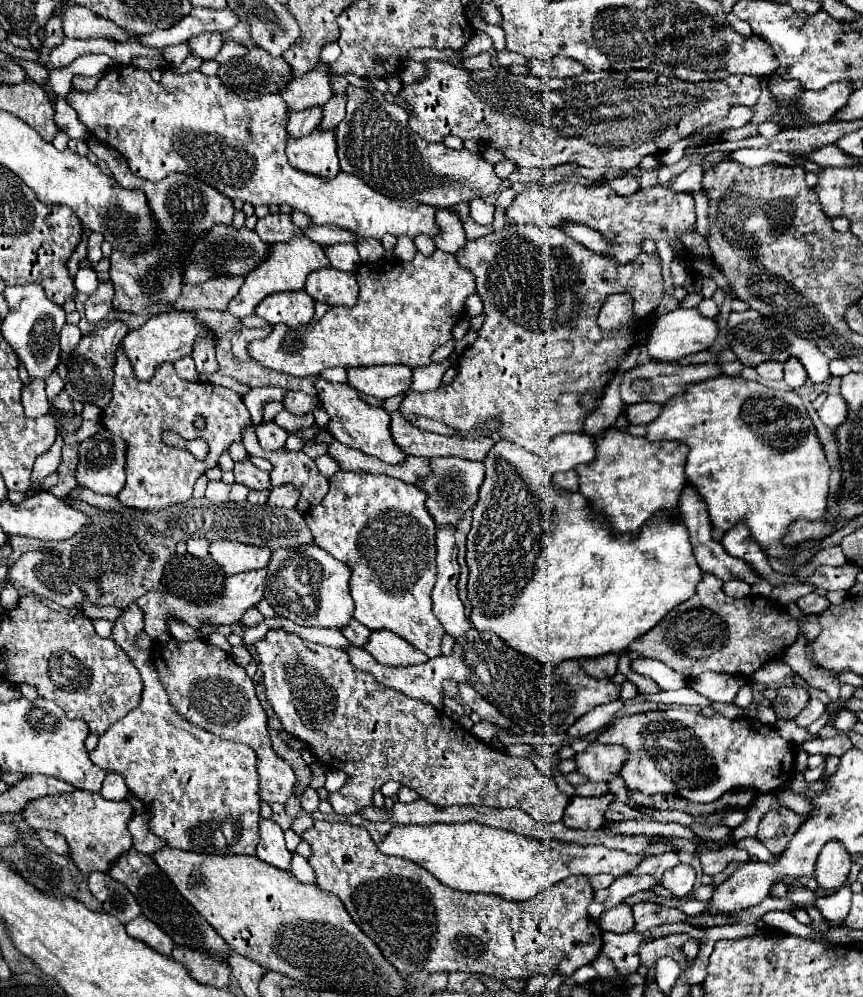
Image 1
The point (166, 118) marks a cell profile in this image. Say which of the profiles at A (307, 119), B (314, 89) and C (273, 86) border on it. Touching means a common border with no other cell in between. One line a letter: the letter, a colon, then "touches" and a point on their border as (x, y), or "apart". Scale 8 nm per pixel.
A: touches (286, 124)
B: touches (283, 102)
C: touches (242, 95)

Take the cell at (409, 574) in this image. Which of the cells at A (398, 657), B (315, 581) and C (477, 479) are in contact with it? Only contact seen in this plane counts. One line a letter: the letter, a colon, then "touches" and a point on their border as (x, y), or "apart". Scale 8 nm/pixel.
A: touches (404, 639)
B: touches (349, 572)
C: touches (426, 506)

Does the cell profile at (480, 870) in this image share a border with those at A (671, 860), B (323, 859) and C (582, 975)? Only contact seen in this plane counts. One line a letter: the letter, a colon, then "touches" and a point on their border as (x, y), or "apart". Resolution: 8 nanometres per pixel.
A: touches (647, 856)
B: touches (473, 892)
C: apart

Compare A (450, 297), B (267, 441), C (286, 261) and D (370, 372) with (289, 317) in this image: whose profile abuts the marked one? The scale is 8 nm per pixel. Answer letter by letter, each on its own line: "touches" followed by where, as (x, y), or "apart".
A: touches (291, 325)
B: apart
C: touches (275, 292)
D: apart

